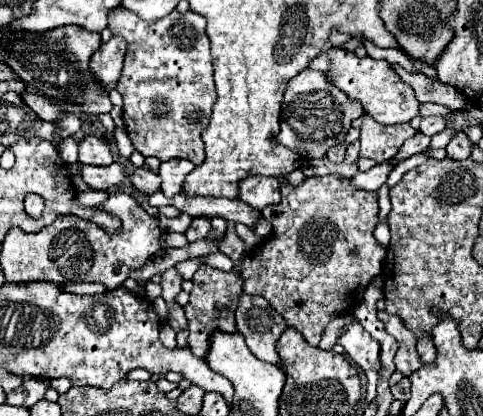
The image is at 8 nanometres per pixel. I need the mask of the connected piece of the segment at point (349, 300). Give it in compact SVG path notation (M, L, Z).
M326 175L308 177L302 185L282 185L282 201L266 207L262 215L272 223L274 235L268 243L260 243L250 251L242 263L244 293L264 297L290 327L298 329L304 341L312 347L318 345L324 327L334 313L350 313L362 301L362 293L370 281L382 273L382 261L386 249L374 239L374 227L378 225L378 195L362 189L354 189L348 177Z

